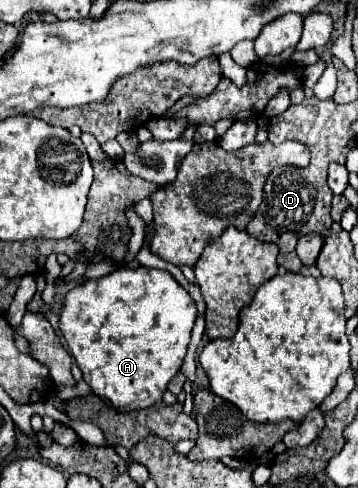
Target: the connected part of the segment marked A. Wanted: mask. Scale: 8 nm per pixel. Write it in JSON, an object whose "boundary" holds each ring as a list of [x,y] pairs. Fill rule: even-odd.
{"boundary":[[[114,269],[100,279],[88,279],[66,295],[60,313],[60,331],[84,373],[84,381],[92,391],[112,403],[118,411],[130,413],[162,401],[168,381],[180,371],[196,321],[196,305],[190,293],[168,273],[160,269]],[[148,391],[148,399],[140,401],[140,393]]]}

